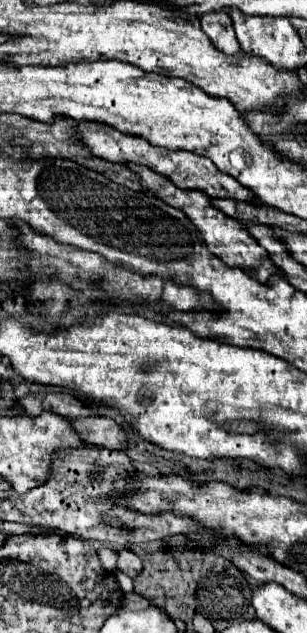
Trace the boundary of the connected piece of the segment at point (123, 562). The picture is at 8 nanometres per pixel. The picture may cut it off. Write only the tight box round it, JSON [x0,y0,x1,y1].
[118,551,142,577]

